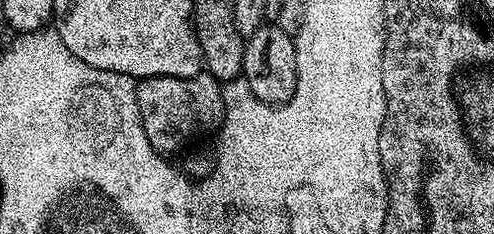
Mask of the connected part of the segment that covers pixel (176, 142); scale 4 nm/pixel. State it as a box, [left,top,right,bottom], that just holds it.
[137,74,225,152]

